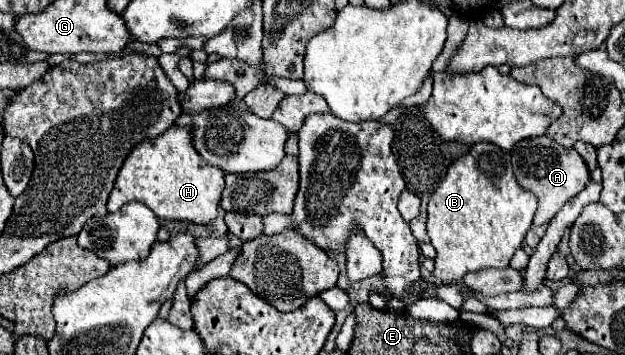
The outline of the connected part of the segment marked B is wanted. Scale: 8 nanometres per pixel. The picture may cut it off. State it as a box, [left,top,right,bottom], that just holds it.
[427,142,537,284]

